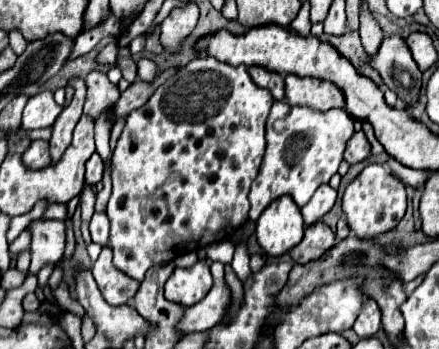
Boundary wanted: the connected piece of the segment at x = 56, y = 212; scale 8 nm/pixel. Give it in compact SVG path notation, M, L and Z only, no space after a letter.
M54 203L47 208L47 212L43 214L43 218L45 219L57 219L57 220L65 220L67 215L67 207L66 203Z

